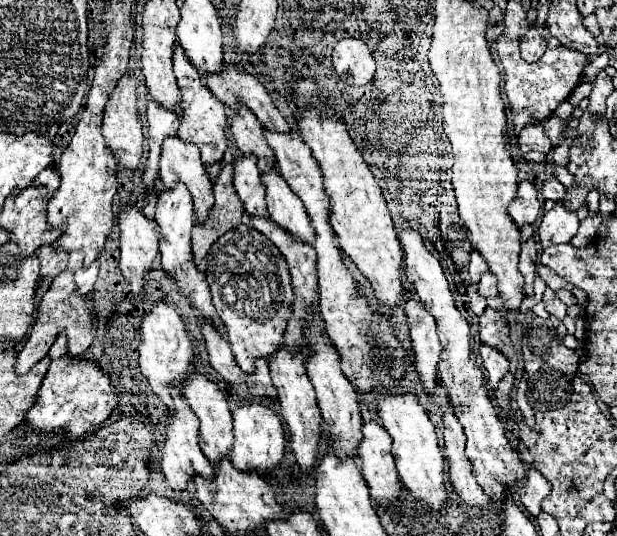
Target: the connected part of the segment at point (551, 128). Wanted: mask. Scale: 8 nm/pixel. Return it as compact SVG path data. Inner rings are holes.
M551 115L551 117L547 117L545 121L541 121L541 125L543 125L545 135L551 139L551 143L553 143L555 147L565 141L565 135L563 135L563 133L569 131L569 121L565 121L565 119L557 117L557 115Z

